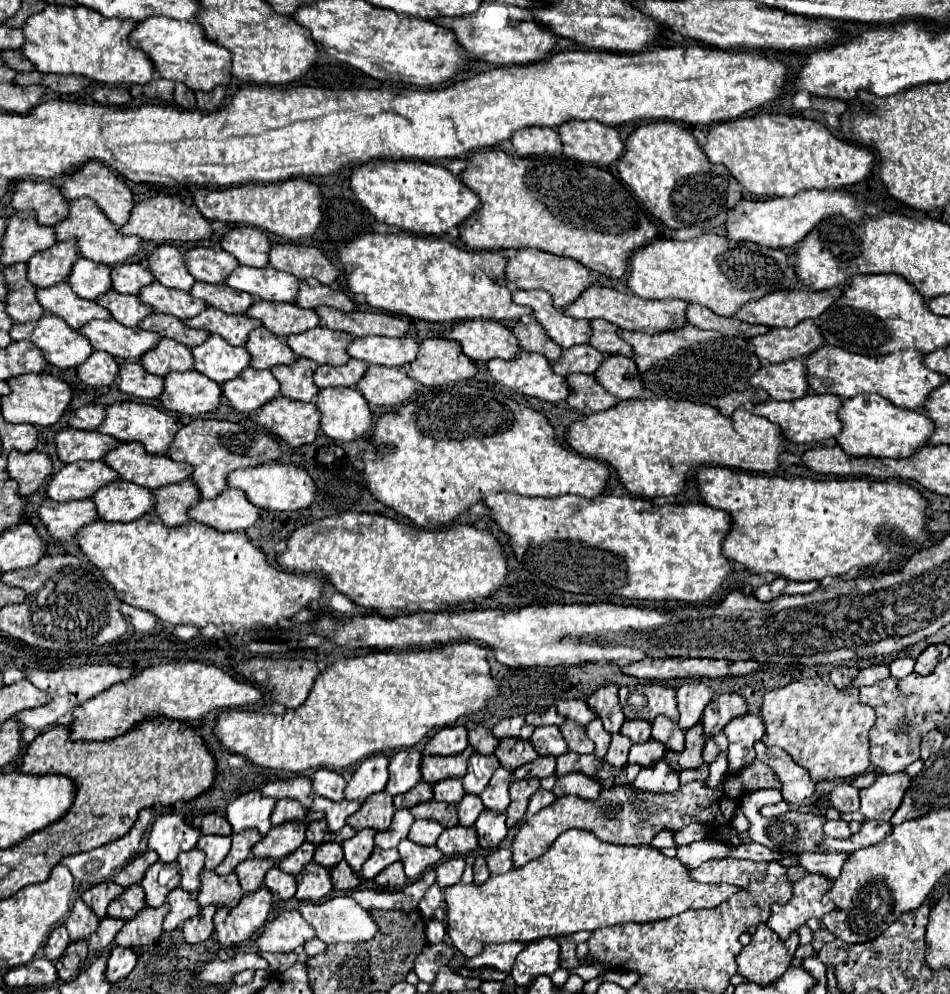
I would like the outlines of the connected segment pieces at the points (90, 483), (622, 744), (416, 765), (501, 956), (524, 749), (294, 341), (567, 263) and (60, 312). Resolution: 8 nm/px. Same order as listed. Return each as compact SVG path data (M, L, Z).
M104 462L66 464L56 474L52 474L46 486L46 494L56 502L84 500L90 498L96 488L114 480L118 480L116 472L112 472L112 468L108 468Z
M612 734L612 742L608 748L608 754L604 756L604 762L616 766L616 768L624 768L624 764L628 762L628 750L632 746L632 740L628 740L622 734Z
M408 750L408 752L398 752L392 760L390 760L390 780L386 784L386 792L396 796L396 794L404 794L408 792L414 784L420 782L422 774L420 774L420 758L422 754L416 750Z
M506 942L506 944L484 944L482 954L464 960L464 968L484 968L484 966L494 966L498 970L510 972L512 964L518 956L518 952L522 952L526 944L522 942Z
M502 738L498 748L494 750L494 754L498 756L502 768L506 768L510 772L514 772L518 766L528 764L538 758L530 740L520 740L520 738Z
M318 326L302 334L290 334L286 338L286 344L296 356L310 358L316 364L340 366L350 358L346 354L346 346L350 344L350 340L352 336L340 330L328 330L324 326Z
M524 248L524 250L516 250L508 258L506 280L520 290L534 290L534 288L546 290L552 296L552 304L558 310L562 310L566 304L574 302L578 298L578 294L582 294L590 284L594 284L596 276L592 276L588 272L588 268L584 268L576 260L558 258L554 254L548 254L548 252L542 252L542 250L536 250L536 248Z
M66 282L36 290L36 300L46 312L60 316L72 330L82 328L86 322L94 318L110 318L106 308L100 308L94 300L84 300L76 296Z

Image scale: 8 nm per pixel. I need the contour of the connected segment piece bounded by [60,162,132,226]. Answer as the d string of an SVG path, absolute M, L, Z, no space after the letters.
M86 162L82 168L72 172L62 184L60 192L68 200L82 196L92 198L104 216L116 226L128 222L132 192L108 166L100 162Z

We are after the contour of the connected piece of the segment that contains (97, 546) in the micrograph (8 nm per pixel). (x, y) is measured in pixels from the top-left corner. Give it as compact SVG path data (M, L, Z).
M154 512L126 524L108 524L104 520L88 524L76 532L76 544L82 554L102 570L102 578L114 588L120 602L146 610L174 626L192 624L204 628L210 622L222 628L224 634L234 634L244 626L276 628L278 620L300 612L308 602L318 600L322 592L322 582L315 575L282 571L270 566L264 554L248 542L244 532L218 532L204 528L200 522L186 522L168 528L160 524L160 518Z

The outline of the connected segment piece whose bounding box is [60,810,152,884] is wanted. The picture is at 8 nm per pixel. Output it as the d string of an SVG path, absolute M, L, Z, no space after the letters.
M142 810L126 836L114 842L108 842L96 850L88 850L88 852L62 858L60 864L68 866L76 882L100 884L106 878L112 878L120 866L124 866L130 858L138 854L142 834L150 826L150 822L152 822L152 812Z

